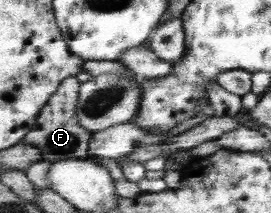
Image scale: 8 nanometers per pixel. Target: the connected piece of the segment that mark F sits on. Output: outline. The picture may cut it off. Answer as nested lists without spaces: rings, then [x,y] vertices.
[[[74,76],[66,78],[59,85],[58,91],[42,108],[38,119],[34,122],[33,130],[23,137],[22,142],[32,144],[32,146],[42,151],[43,161],[53,163],[60,160],[71,160],[72,158],[91,158],[88,153],[89,141],[94,132],[83,128],[79,124],[77,114],[81,83]]]

